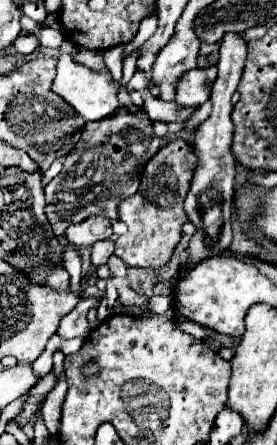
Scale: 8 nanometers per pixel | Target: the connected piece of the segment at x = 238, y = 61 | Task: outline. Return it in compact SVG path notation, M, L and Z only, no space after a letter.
M227 34L221 40L219 48L219 78L213 84L211 90L211 116L197 126L195 138L193 138L193 148L197 156L197 170L193 174L191 188L185 196L185 214L187 218L197 226L197 232L189 240L187 246L187 262L185 266L191 268L207 258L213 256L233 256L229 250L231 246L231 204L233 204L233 194L235 194L235 156L231 152L231 138L233 138L233 122L231 122L231 96L237 90L239 78L243 74L243 64L247 56L247 40L243 34Z

